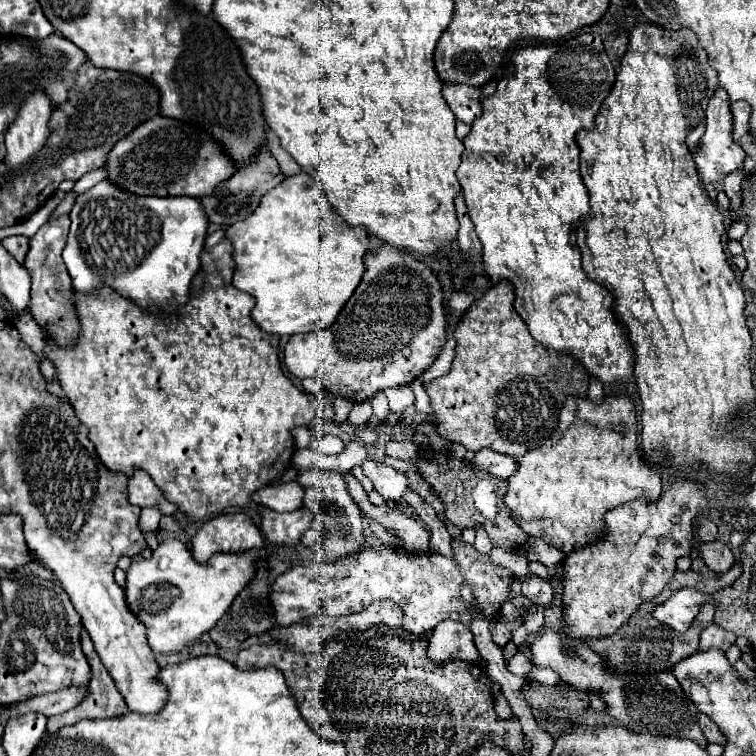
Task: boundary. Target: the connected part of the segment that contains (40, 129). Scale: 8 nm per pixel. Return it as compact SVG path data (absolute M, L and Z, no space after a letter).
M36 92L24 100L16 122L12 122L12 126L6 130L4 164L8 170L18 170L30 160L30 156L36 156L44 148L50 136L50 114L52 106L48 96Z

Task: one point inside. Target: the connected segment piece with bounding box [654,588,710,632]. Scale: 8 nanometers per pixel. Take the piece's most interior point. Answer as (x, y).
(678, 611)

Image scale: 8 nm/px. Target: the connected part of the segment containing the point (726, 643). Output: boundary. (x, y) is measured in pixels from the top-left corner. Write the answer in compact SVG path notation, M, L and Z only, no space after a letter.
M710 624L700 634L700 650L706 652L706 650L712 650L712 648L718 648L718 650L726 652L734 644L734 640L736 640L736 636L732 632L722 630L716 624Z

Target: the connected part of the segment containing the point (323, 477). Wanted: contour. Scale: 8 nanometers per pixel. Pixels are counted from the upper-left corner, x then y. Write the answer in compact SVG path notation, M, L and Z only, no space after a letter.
M300 472L298 474L298 482L302 486L306 486L306 496L304 496L304 506L312 510L312 514L322 522L326 536L322 536L322 544L320 550L338 560L338 558L346 558L346 556L354 556L364 548L364 526L362 526L362 514L360 508L352 502L348 490L346 490L346 482L342 478L342 474L338 472Z

